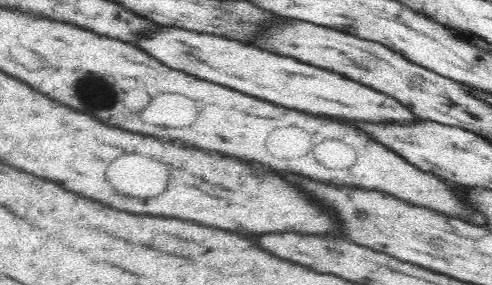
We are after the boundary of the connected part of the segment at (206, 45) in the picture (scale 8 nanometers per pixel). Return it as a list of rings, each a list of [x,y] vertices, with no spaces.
[[[164,28],[162,32],[154,34],[152,40],[144,40],[134,45],[170,68],[311,115],[364,124],[408,125],[416,124],[419,120],[408,107],[398,104],[396,98],[386,96],[376,89],[366,88],[364,84],[348,80],[336,72],[314,68],[288,56],[278,56],[268,50],[244,46],[218,36],[184,32],[178,28]]]

